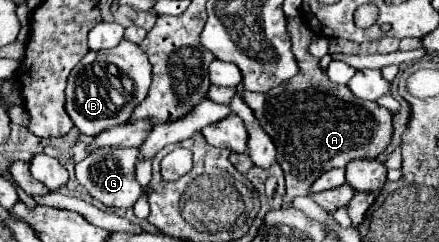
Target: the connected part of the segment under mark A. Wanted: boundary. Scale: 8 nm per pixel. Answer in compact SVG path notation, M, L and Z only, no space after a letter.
M303 17L287 19L287 33L299 73L267 93L241 91L243 101L253 109L257 121L277 145L277 159L287 181L283 207L287 207L293 197L307 195L311 183L325 171L339 165L345 167L353 159L375 159L389 145L393 133L391 113L385 107L373 101L361 101L351 95L345 85L329 81L319 59L311 57L307 51L315 33L307 27Z

